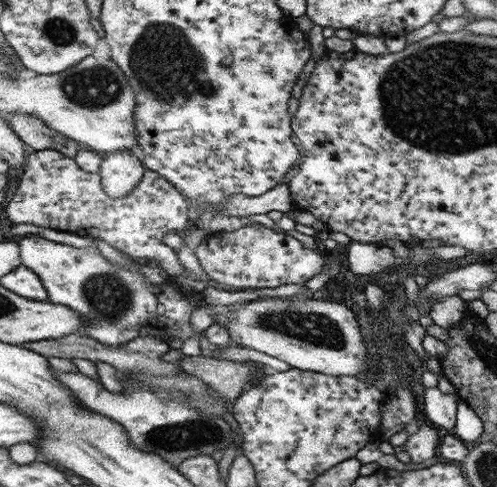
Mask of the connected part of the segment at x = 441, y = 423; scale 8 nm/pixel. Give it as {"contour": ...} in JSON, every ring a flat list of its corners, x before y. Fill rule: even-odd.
{"contour":[[437,387,425,388,424,410,436,426,454,431,457,423,458,403,454,393,444,394]]}

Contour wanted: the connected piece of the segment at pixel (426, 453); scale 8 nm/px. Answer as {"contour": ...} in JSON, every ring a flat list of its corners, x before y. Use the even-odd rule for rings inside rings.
{"contour":[[422,425,411,431,408,440,403,444,403,450,410,455,411,462,420,464,436,456,438,442,441,442,438,430,434,430,432,426]]}

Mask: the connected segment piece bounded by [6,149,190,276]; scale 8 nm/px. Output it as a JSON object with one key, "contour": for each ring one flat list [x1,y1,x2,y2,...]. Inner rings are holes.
{"contour":[[55,150,34,151,27,155,24,175,18,189,7,203,7,214,13,224,34,224,40,228,73,232,78,236,100,239,136,261,162,267,172,275,187,274,174,250,162,242,168,230,183,234,190,224,190,206,179,189,158,172,146,170,143,181,126,196,112,198,103,189,99,173,84,172,76,161]]}

